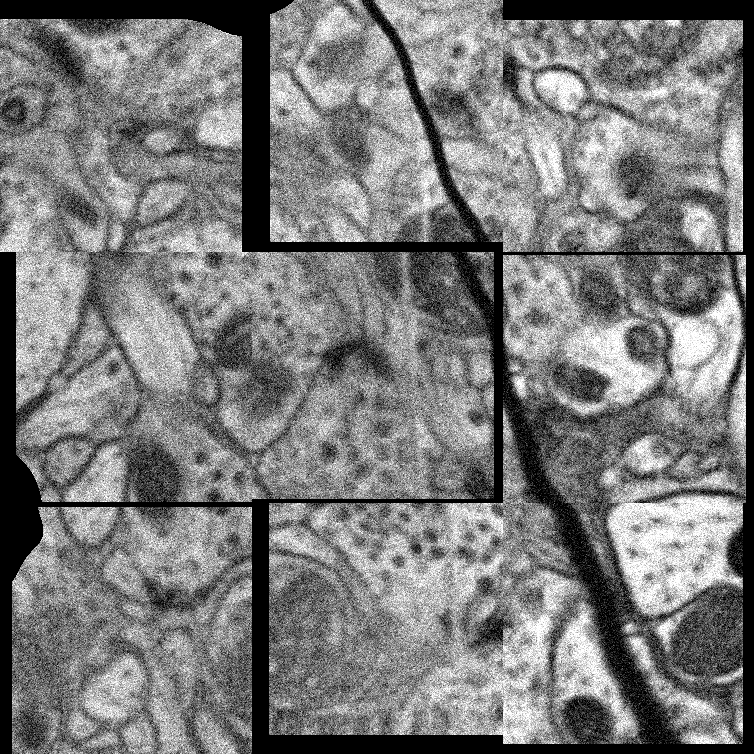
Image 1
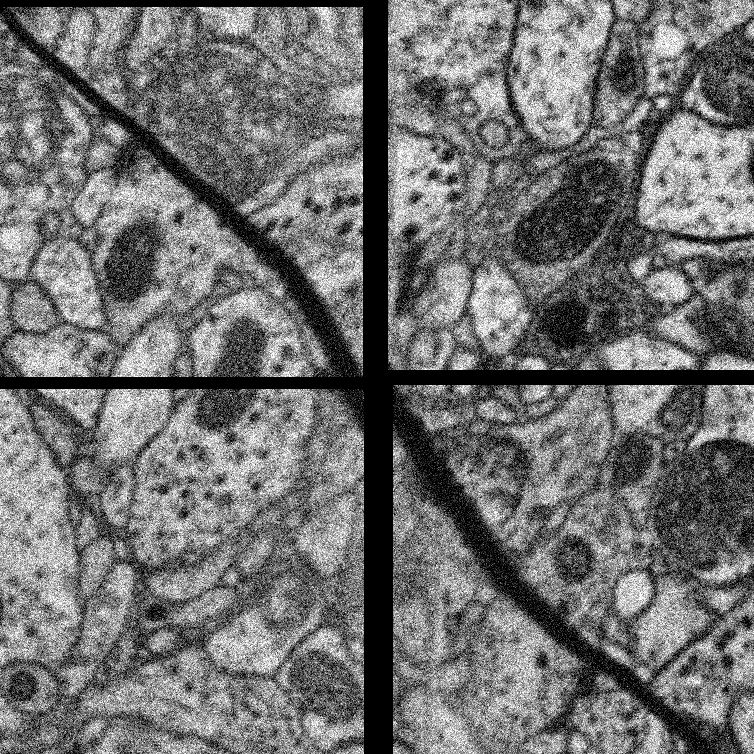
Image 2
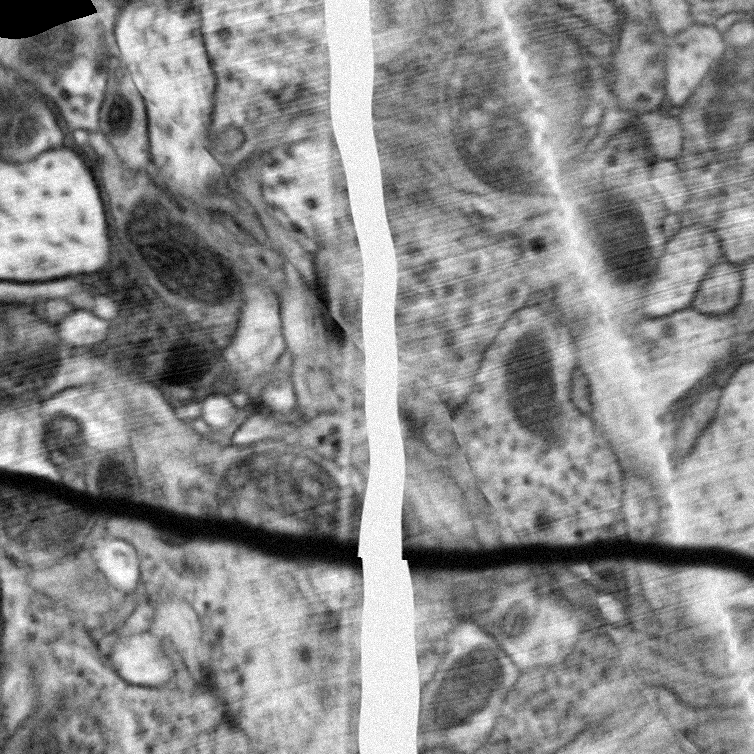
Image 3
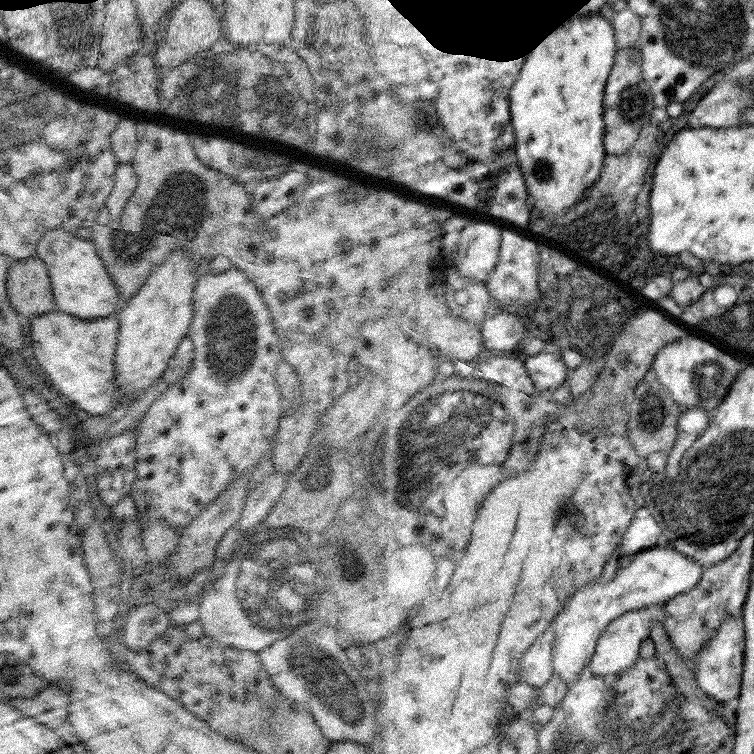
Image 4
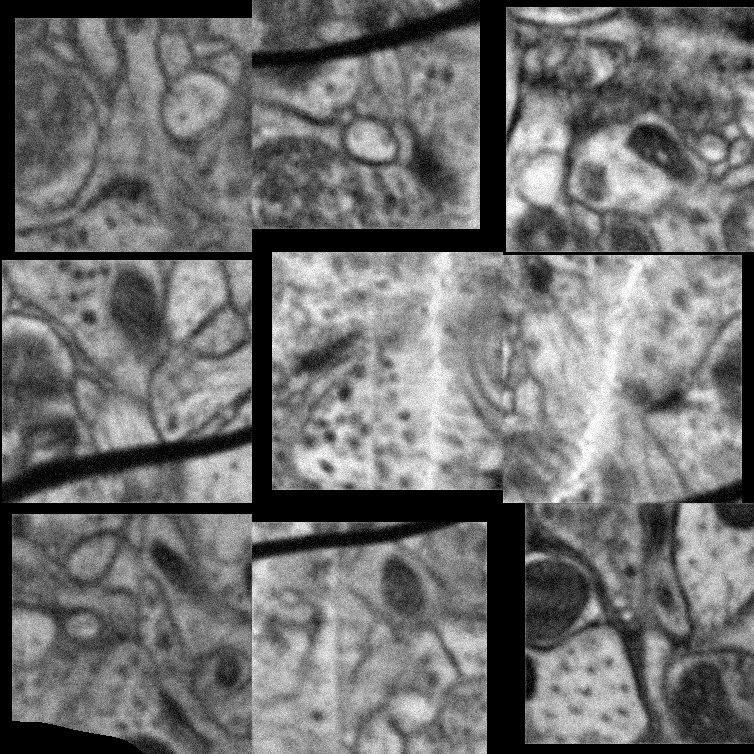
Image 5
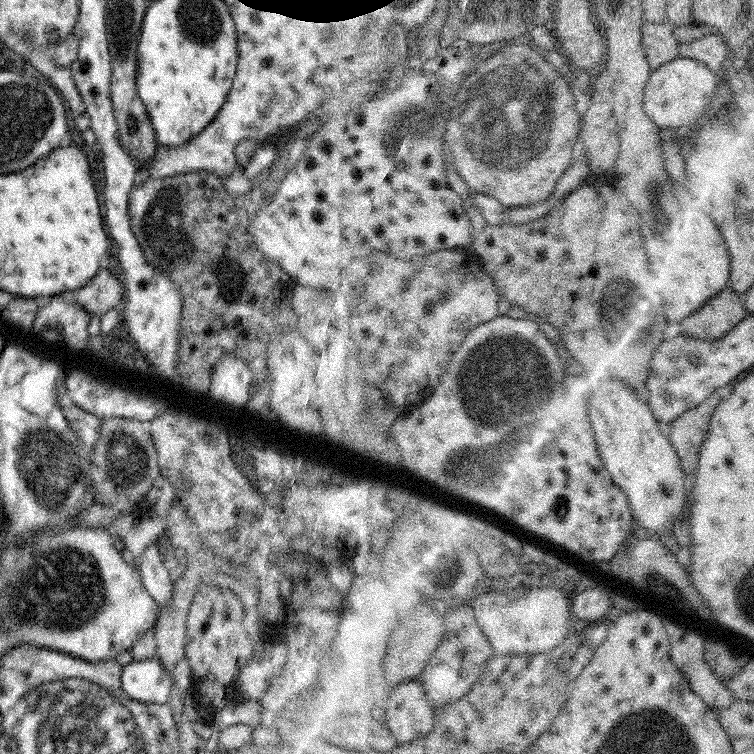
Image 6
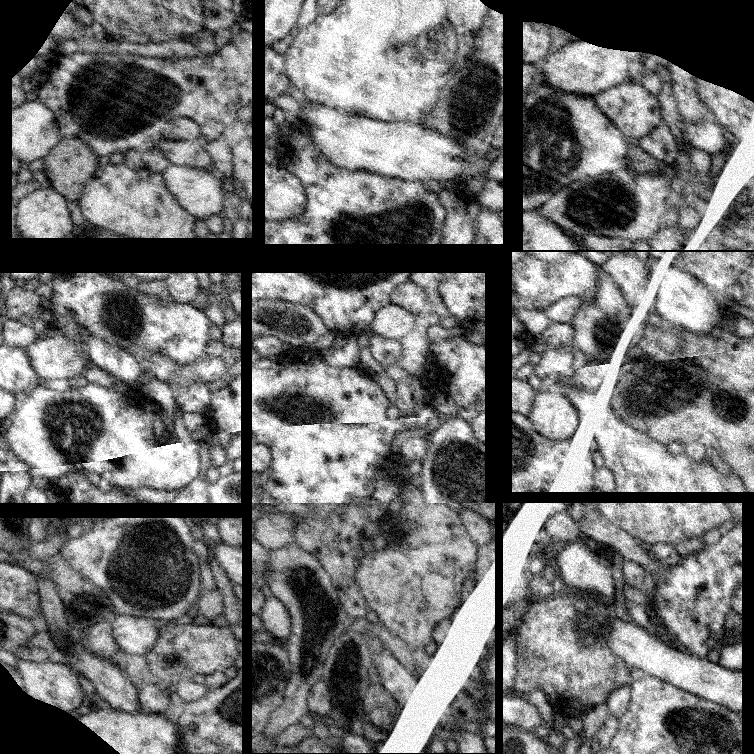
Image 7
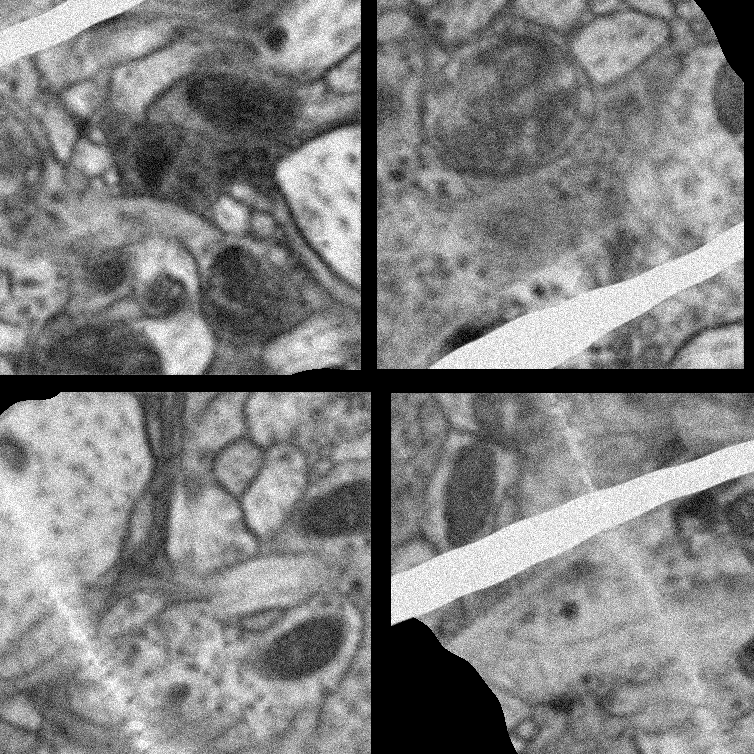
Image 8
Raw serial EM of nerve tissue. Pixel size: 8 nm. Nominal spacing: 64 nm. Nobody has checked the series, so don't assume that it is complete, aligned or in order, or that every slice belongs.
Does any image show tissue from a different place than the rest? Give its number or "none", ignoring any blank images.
7

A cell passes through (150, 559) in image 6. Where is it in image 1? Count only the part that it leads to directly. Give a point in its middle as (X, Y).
(545, 147)

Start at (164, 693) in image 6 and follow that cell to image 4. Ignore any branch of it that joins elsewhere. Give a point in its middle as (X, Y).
(619, 645)

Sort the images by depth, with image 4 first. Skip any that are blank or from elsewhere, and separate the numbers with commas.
4, 8, 3, 2, 1, 5, 6

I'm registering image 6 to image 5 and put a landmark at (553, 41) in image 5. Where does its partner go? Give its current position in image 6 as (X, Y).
(26, 311)

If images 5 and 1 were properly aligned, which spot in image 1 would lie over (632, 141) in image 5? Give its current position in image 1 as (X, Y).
(602, 385)

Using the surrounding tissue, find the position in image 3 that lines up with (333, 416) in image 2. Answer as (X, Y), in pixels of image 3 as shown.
(461, 472)

